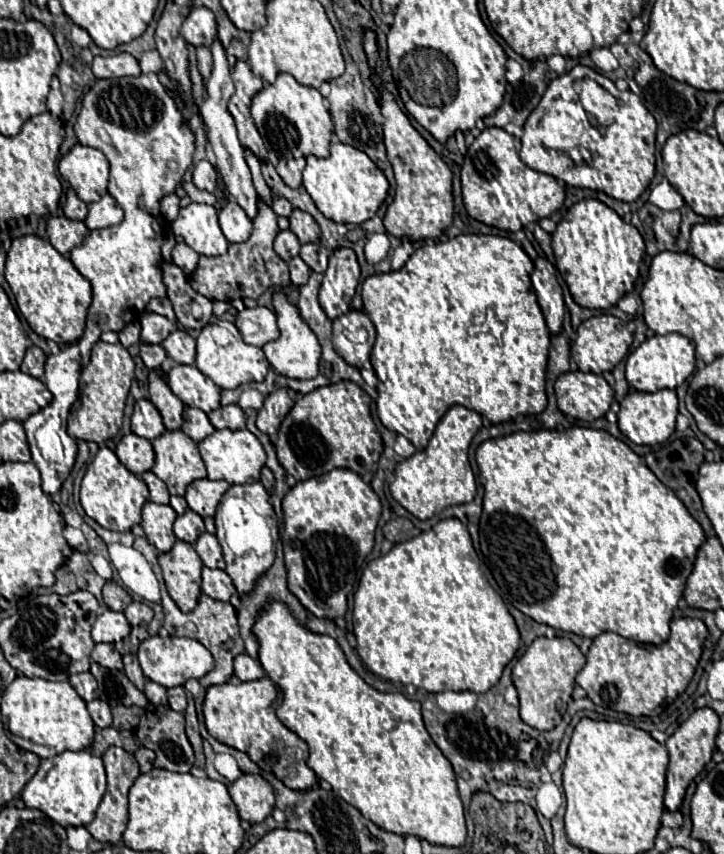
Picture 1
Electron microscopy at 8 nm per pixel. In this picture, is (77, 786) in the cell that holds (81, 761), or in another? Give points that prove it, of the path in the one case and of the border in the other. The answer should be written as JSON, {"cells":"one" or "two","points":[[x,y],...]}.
{"cells":"one","points":[[84,775]]}

